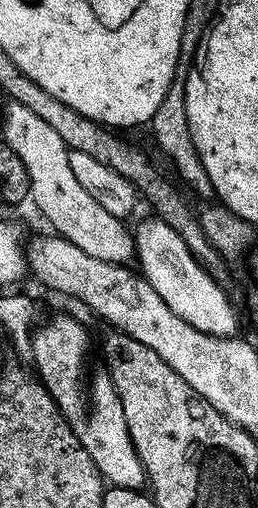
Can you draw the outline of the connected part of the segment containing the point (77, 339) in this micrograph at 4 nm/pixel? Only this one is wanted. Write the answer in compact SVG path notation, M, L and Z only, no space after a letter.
M55 316L44 328L38 328L34 329L29 340L31 356L39 367L38 379L55 400L59 415L67 419L83 449L89 458L93 458L99 475L108 485L142 489L145 477L141 458L137 458L137 450L129 438L125 410L121 410L121 398L106 371L100 370L91 380L92 408L87 412L83 405L83 359L87 356L87 332L82 322L71 316Z

